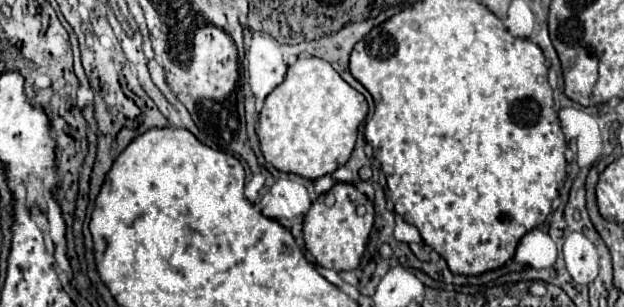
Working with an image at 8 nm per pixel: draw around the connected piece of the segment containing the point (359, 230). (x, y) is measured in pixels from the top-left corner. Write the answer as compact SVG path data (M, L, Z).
M335 183L329 193L319 195L303 219L303 239L317 265L351 271L359 265L373 227L373 203L365 193L347 183Z

